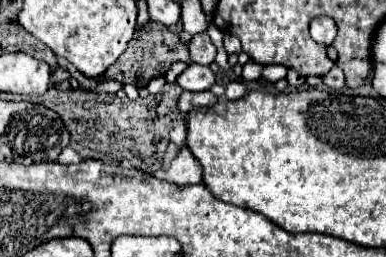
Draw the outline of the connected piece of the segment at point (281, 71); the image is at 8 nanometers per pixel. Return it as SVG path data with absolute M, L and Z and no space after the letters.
M267 65L263 69L263 79L267 79L269 83L277 83L281 79L285 79L287 75L287 67L285 65Z

